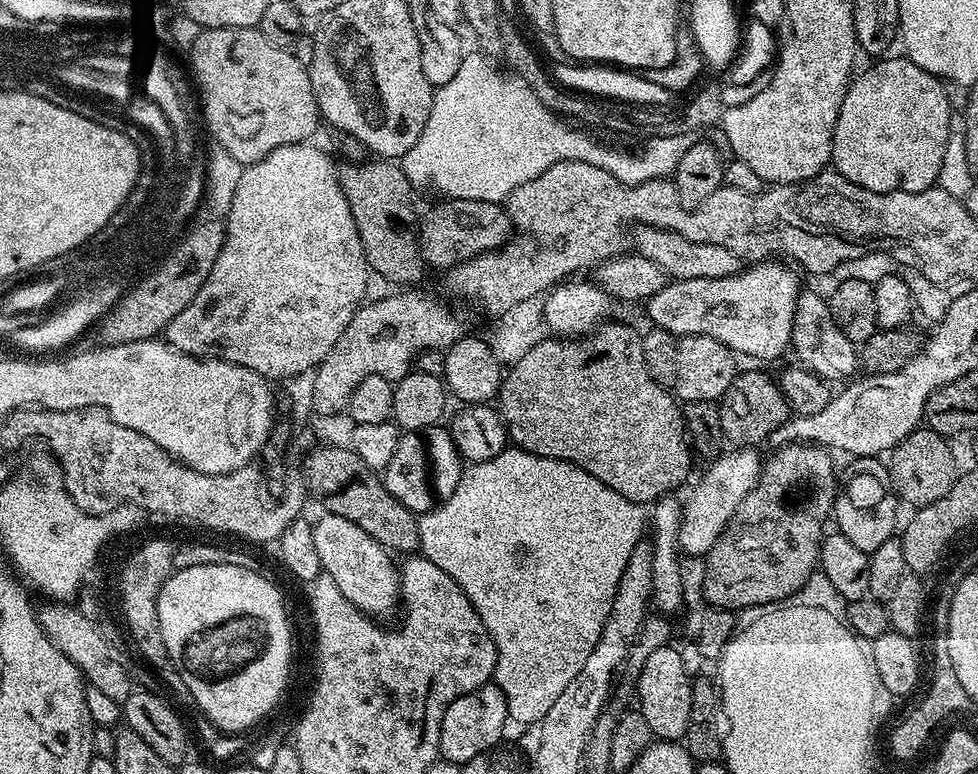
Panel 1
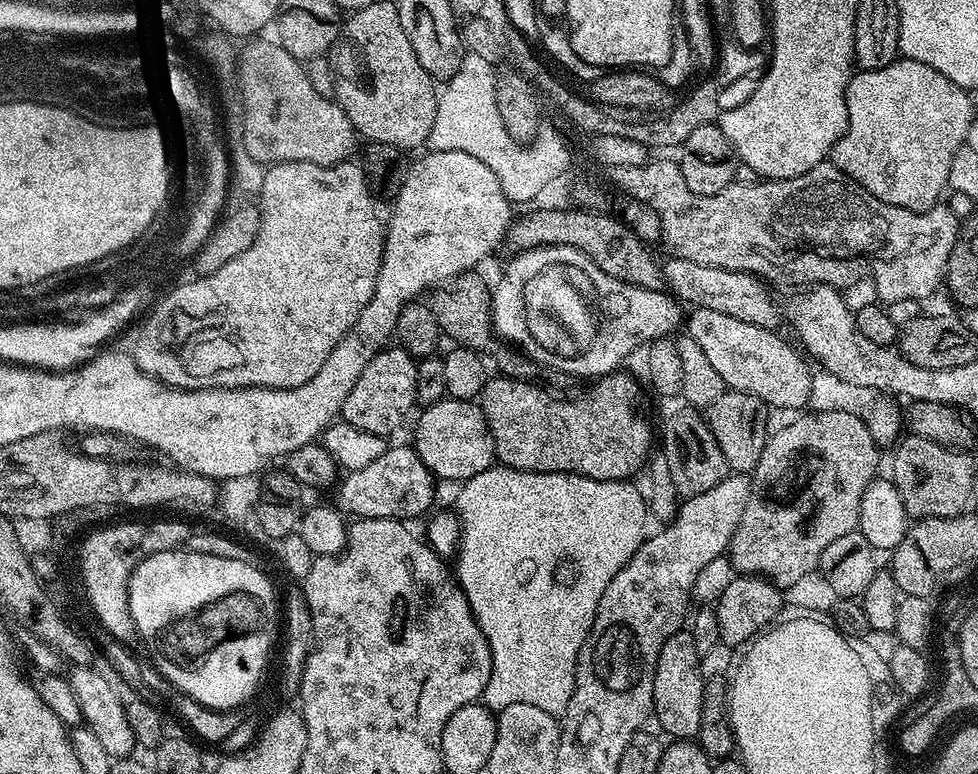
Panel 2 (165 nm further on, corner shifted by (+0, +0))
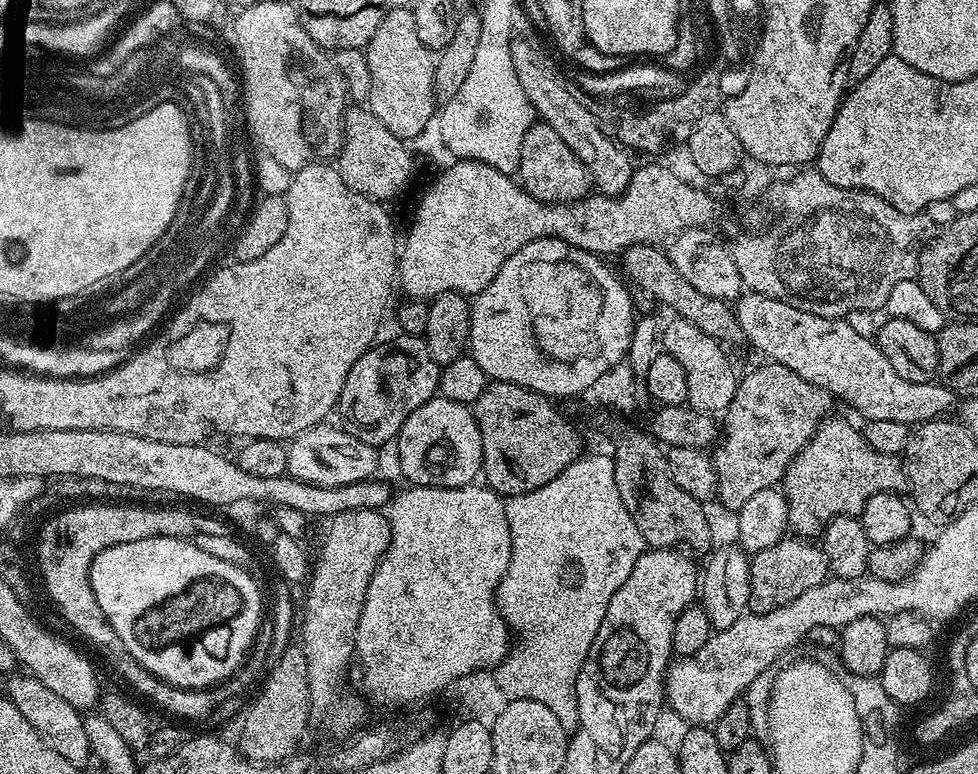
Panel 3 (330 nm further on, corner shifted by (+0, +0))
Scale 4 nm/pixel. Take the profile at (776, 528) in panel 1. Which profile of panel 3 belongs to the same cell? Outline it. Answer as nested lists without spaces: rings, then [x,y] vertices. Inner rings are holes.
[[[825,417],[819,424],[806,446],[791,460],[781,480],[782,491],[788,504],[789,529],[802,538],[817,537],[834,517],[858,516],[875,493],[899,493],[907,489],[907,473],[899,457],[874,450],[866,442],[858,426],[856,428],[848,421],[834,417]]]

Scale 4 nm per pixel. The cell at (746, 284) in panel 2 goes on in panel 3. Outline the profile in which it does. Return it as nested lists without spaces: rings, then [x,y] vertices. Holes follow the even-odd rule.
[[[745,291],[735,301],[734,307],[738,326],[742,326],[747,343],[752,343],[764,358],[771,363],[781,364],[794,370],[794,374],[799,374],[801,378],[806,378],[806,382],[826,390],[828,395],[837,401],[845,400],[854,411],[864,415],[865,421],[885,420],[915,426],[923,424],[926,420],[935,420],[951,413],[948,411],[952,408],[953,389],[940,382],[930,384],[906,382],[906,378],[902,378],[894,371],[894,366],[886,362],[886,354],[882,354],[875,339],[858,334],[858,330],[854,330],[854,326],[850,326],[847,319],[815,316],[806,310],[798,310],[778,298],[770,298],[750,291]]]

